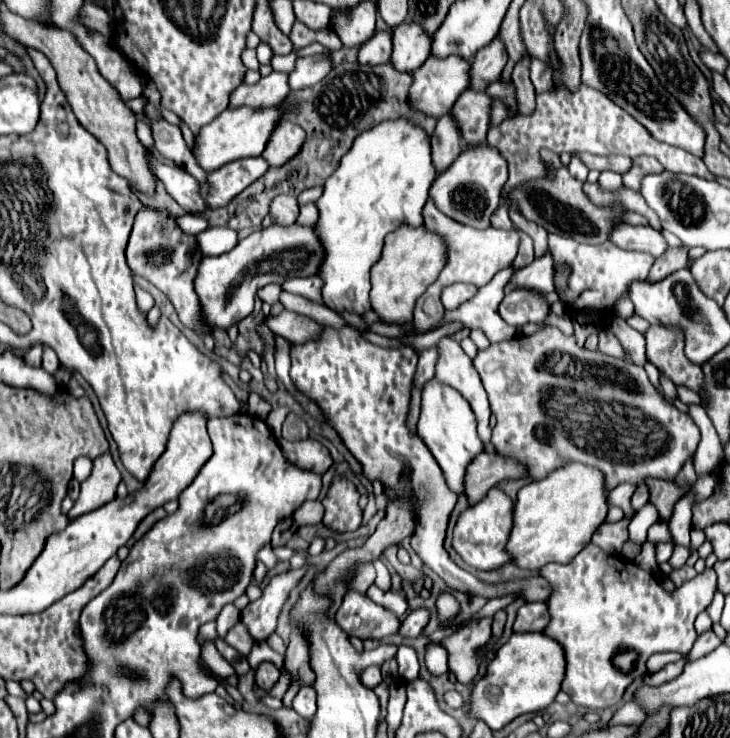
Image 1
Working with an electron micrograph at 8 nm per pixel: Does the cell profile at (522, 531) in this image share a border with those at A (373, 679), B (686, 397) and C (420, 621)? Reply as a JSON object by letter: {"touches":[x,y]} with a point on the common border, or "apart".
{"A":"apart","B":"apart","C":"apart"}

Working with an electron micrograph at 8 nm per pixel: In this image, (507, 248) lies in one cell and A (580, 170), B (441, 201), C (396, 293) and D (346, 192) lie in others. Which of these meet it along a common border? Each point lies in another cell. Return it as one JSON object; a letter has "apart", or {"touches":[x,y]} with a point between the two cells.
{"A":"apart","B":{"touches":[456,219]},"C":{"touches":[446,253]},"D":{"touches":[422,211]}}

